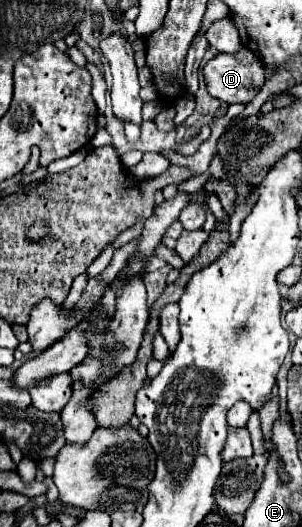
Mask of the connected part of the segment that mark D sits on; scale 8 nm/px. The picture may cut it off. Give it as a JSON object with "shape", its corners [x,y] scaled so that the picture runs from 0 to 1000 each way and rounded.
{"shape":[[[798,91],[778,102],[719,102],[712,110],[699,110],[672,129],[672,144],[699,182],[758,197],[825,197],[871,167],[884,152],[884,133],[831,95]]]}

